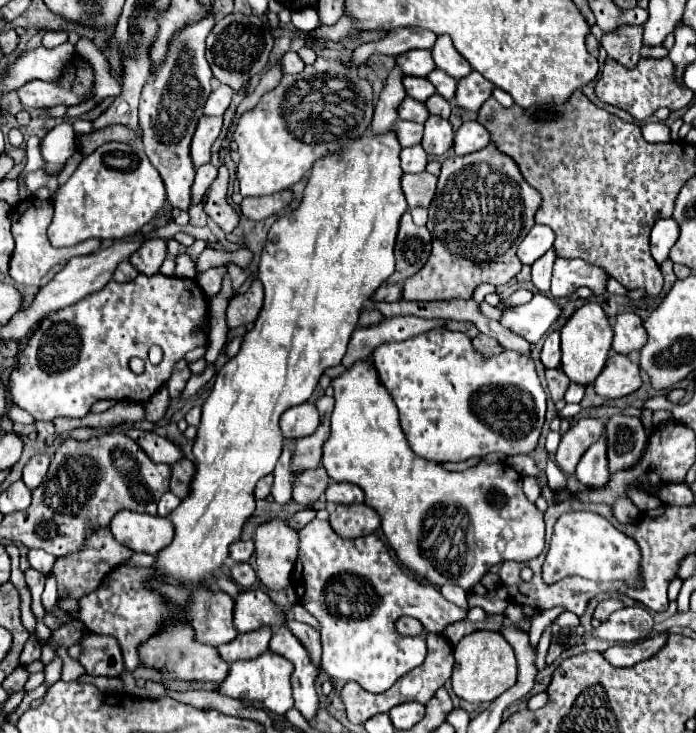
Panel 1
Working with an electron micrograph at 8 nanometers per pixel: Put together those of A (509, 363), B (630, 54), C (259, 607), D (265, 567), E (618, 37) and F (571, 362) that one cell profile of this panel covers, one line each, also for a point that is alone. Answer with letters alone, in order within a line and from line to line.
A
B E
C
D
F

